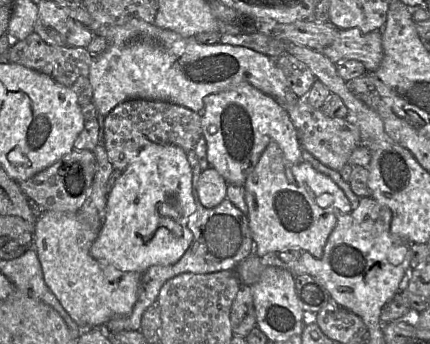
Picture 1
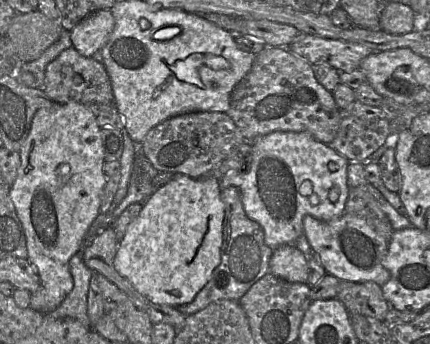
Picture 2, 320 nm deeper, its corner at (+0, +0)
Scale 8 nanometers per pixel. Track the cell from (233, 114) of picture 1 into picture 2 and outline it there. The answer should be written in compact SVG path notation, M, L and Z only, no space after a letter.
M282 131L272 132L249 142L252 143L252 154L248 168L230 171L218 182L221 188L233 186L240 190L247 216L263 228L265 242L270 248L294 244L303 235L303 219L307 215L330 221L346 212L349 197L347 167L350 161L330 145L316 140L307 132Z

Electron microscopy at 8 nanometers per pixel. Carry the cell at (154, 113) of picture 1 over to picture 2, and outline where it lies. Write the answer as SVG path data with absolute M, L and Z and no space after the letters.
M191 112L171 117L151 128L141 147L157 171L200 178L245 142L249 141L226 112Z

